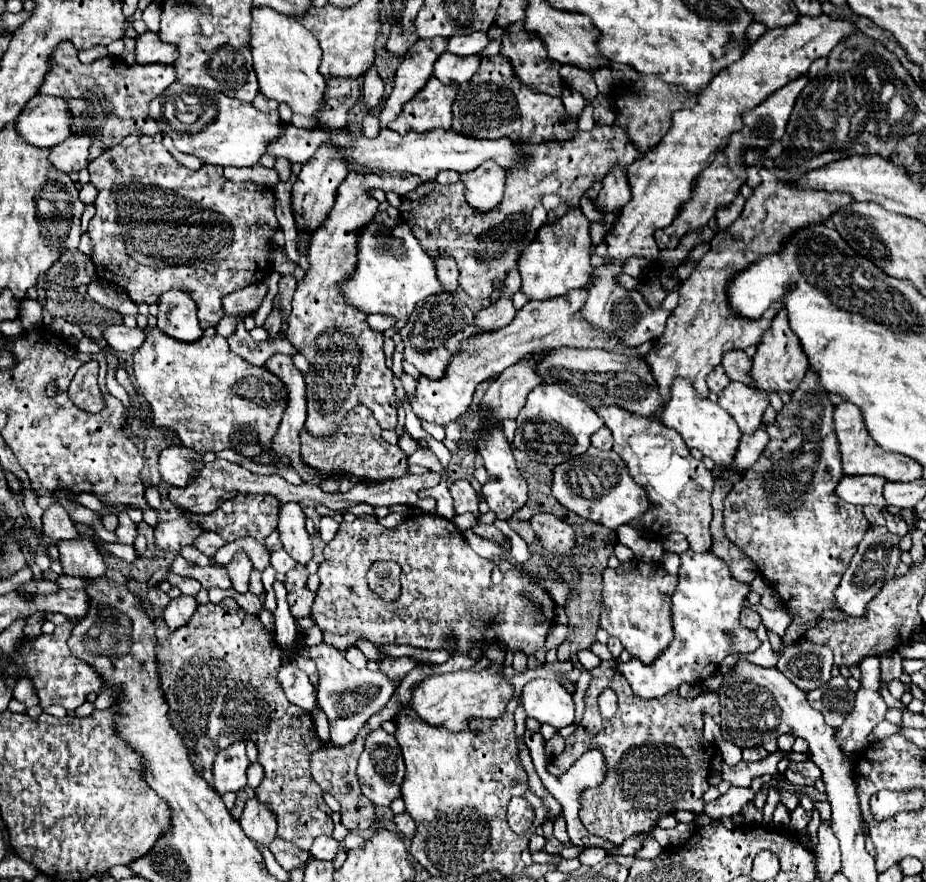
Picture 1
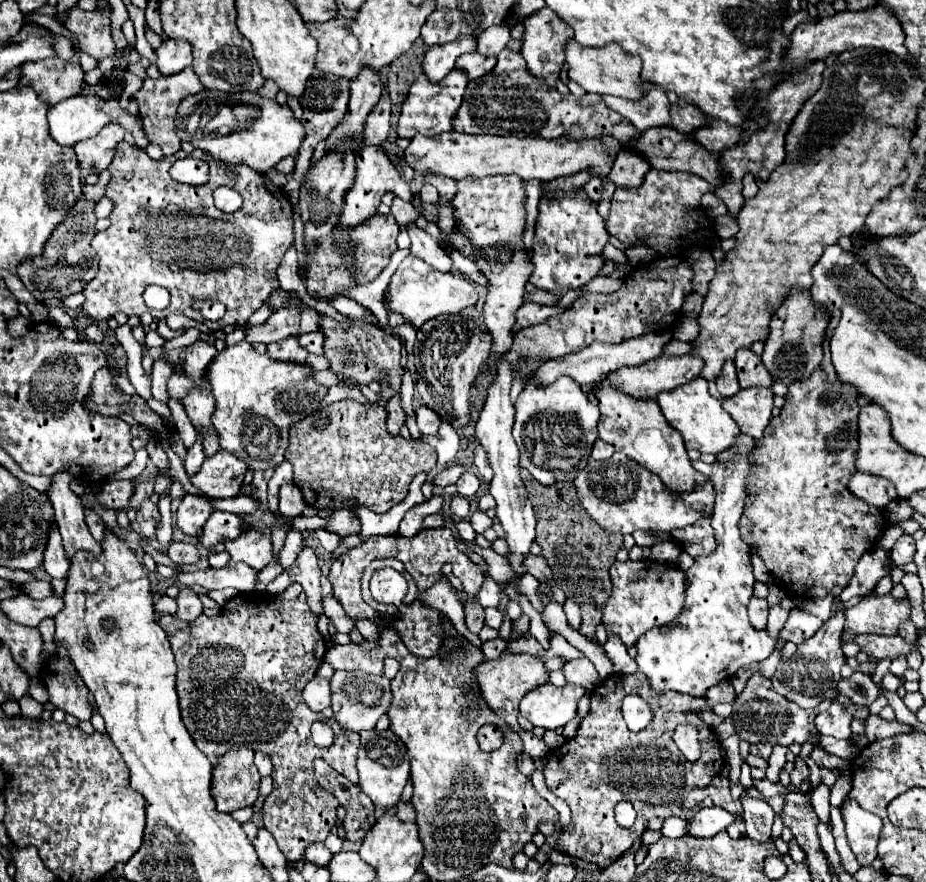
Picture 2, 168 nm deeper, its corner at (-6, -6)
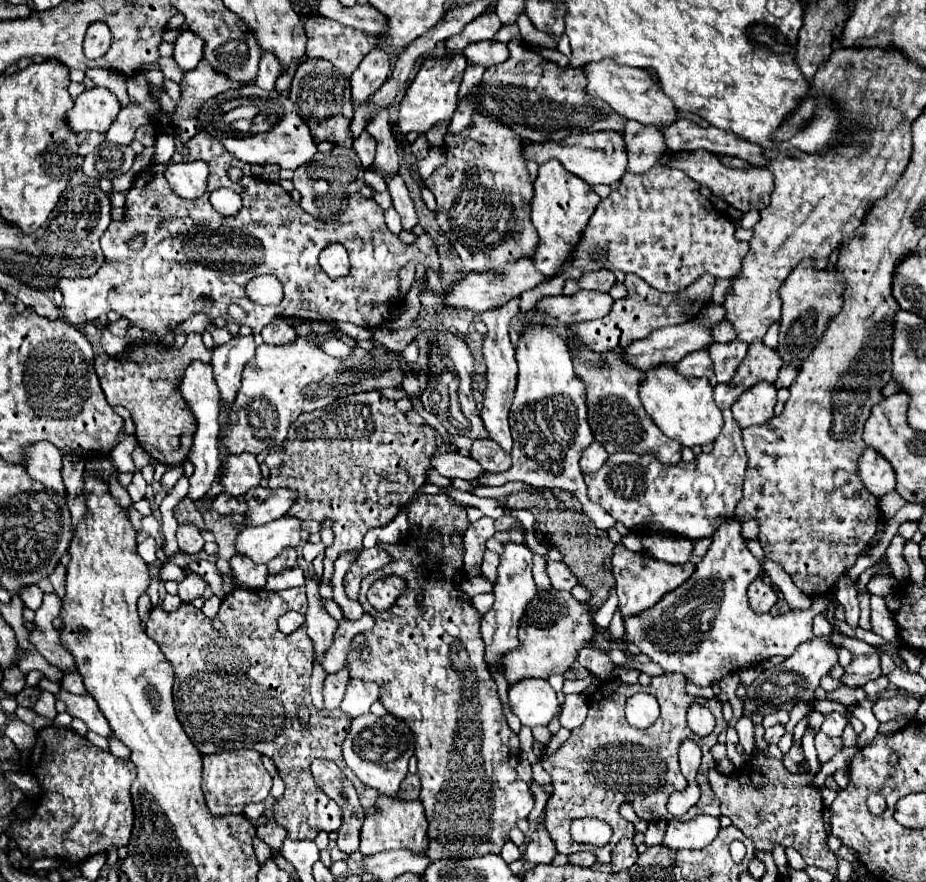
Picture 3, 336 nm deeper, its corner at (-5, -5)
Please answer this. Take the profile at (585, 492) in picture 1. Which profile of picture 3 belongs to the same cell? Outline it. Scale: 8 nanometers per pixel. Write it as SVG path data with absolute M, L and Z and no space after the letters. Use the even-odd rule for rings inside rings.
M723 409L723 431L719 433L719 439L713 443L711 453L701 453L691 463L679 463L679 465L663 465L651 455L635 455L635 453L613 453L609 455L607 463L591 473L585 475L587 483L587 495L593 503L599 503L609 515L613 515L615 521L623 523L627 529L639 535L649 533L677 533L687 539L701 539L711 537L715 529L719 527L719 521L725 517L733 517L735 505L741 499L741 485L743 485L743 473L747 467L747 455L741 441L741 427L733 419L729 409Z

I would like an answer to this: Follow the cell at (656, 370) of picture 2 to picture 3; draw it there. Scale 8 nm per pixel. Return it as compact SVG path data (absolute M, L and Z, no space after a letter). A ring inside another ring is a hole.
M693 351L691 355L685 355L677 365L675 371L685 377L713 377L713 363L707 351Z

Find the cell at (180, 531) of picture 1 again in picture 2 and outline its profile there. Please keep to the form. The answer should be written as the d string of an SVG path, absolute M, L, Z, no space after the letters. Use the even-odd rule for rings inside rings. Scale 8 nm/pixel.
M212 512L212 516L208 518L204 532L200 536L200 544L204 544L206 548L214 548L218 542L222 540L232 540L236 536L242 534L242 518L230 512Z

